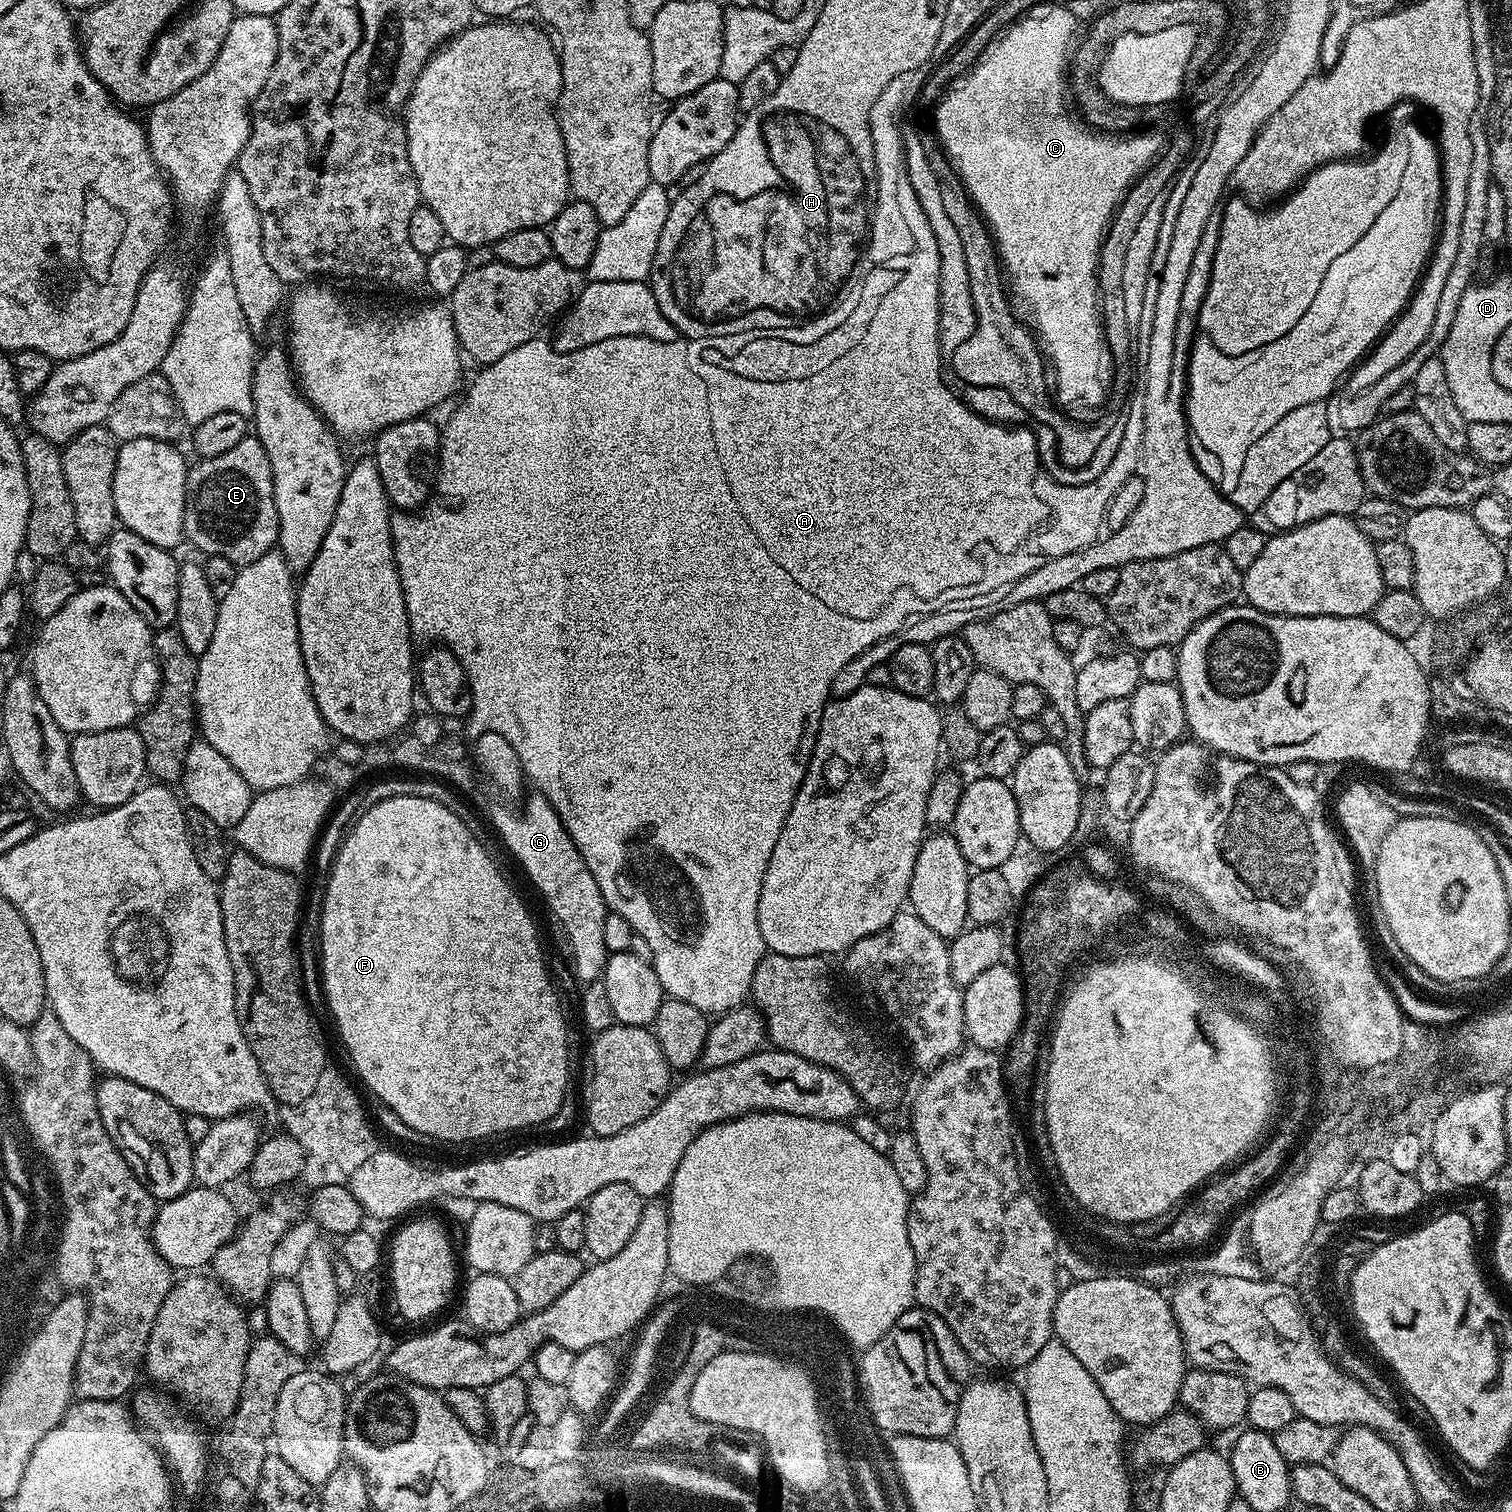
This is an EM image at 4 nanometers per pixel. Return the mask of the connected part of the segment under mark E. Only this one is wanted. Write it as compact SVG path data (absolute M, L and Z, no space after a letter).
M249 434L238 442L238 446L233 446L231 450L226 450L226 454L218 454L218 458L200 458L188 469L186 478L186 506L184 507L184 535L187 543L192 543L194 547L204 556L221 556L237 566L243 566L250 562L258 562L262 554L273 551L277 547L280 538L280 527L278 526L278 506L274 502L274 482L272 481L272 471L270 470L270 458L262 446L262 442L255 436Z

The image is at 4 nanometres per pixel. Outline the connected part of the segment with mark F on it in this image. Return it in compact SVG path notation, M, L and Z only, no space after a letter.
M399 796L398 798L386 798L366 814L358 817L355 824L347 829L344 845L332 864L332 873L328 876L328 889L324 892L324 909L320 912L320 956L324 959L324 996L328 999L328 1008L336 1019L336 1028L340 1031L340 1040L352 1059L358 1075L364 1079L364 1084L405 1124L424 1136L433 1136L436 1140L480 1140L483 1136L492 1136L495 1132L512 1132L515 1128L532 1128L544 1125L550 1117L562 1106L565 1096L569 1095L568 1088L568 1024L564 1021L564 1008L560 1005L560 996L552 985L552 976L548 973L548 964L544 961L544 952L540 949L540 932L524 905L524 900L512 889L512 884L500 873L498 865L492 861L492 856L480 845L478 837L472 833L473 829L465 824L458 814L446 810L438 802L430 802L430 798L418 798L417 796Z

